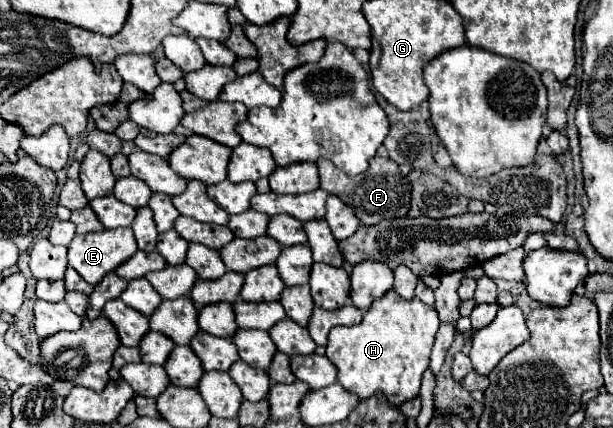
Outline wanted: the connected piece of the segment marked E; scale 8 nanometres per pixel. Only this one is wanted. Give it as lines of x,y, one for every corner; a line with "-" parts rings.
129,227
75,235
75,239
69,245
69,267
73,267
89,285
97,285
107,273
115,271
123,261
127,261
131,255
135,255
135,251
137,251
137,243
135,243
133,231

